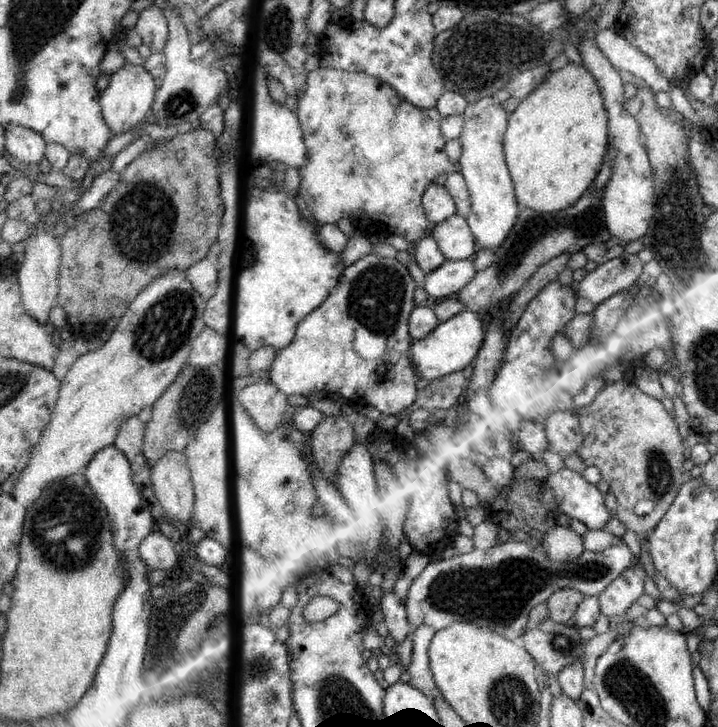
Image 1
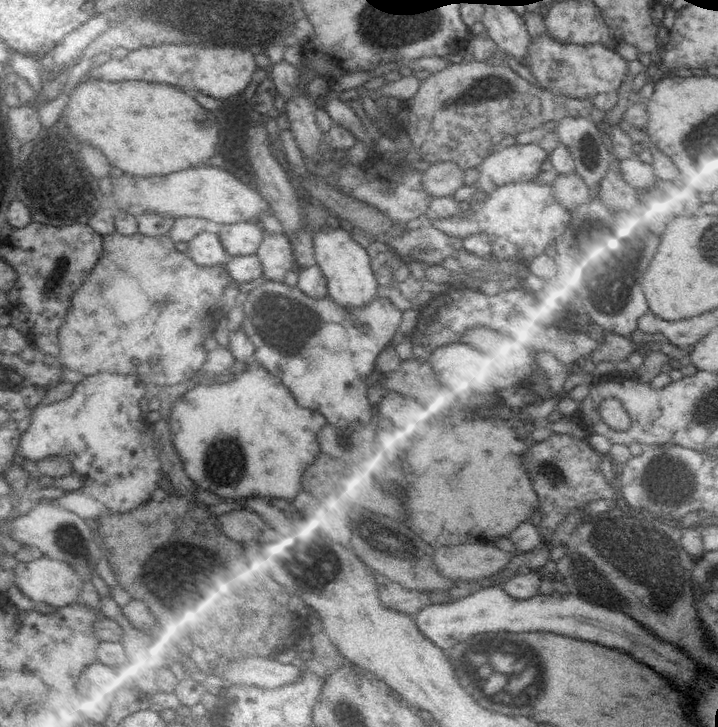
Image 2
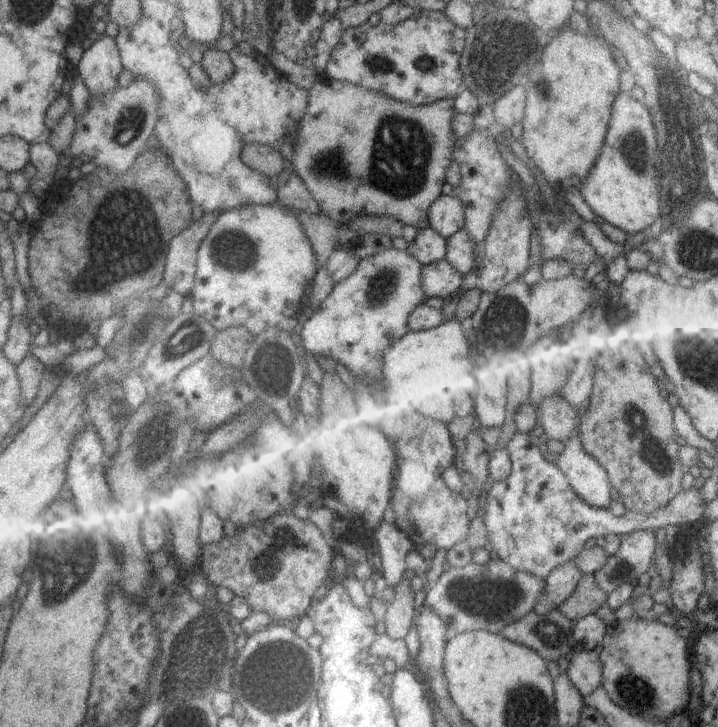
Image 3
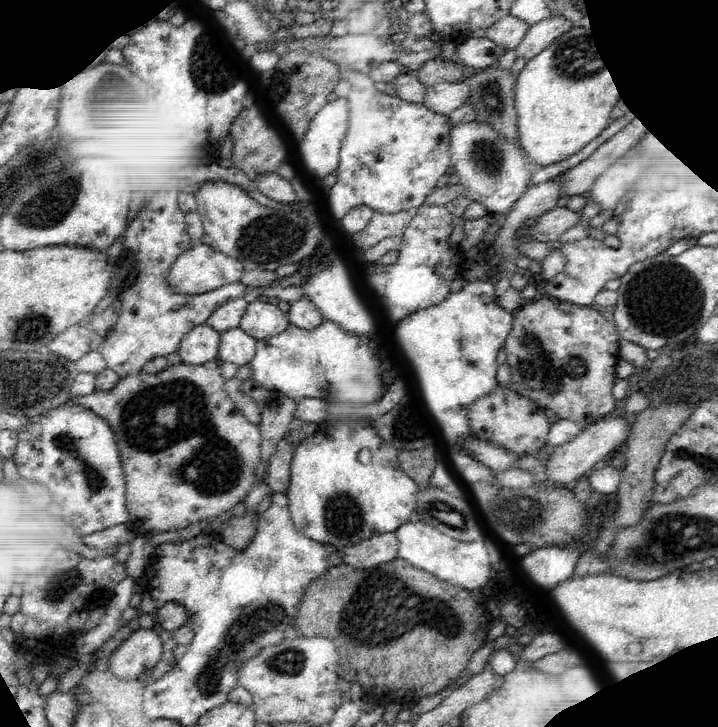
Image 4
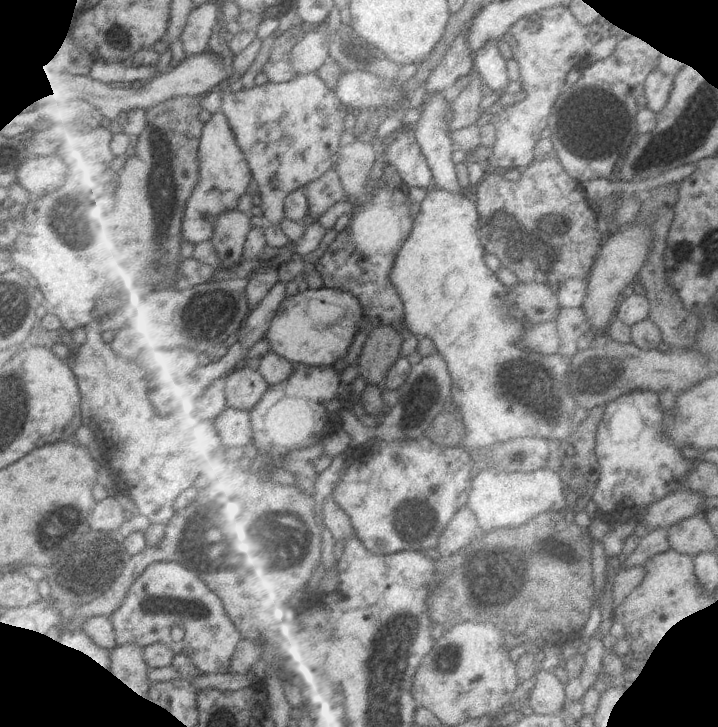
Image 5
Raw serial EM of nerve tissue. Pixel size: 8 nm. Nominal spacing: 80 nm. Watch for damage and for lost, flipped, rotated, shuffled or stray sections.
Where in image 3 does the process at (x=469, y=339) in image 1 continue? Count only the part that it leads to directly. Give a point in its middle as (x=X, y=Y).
(x=422, y=363)

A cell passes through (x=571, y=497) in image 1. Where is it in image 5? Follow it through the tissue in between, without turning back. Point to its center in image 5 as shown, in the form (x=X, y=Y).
(x=223, y=178)

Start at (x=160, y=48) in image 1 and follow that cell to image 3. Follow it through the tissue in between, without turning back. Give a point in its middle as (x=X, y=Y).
(x=126, y=8)

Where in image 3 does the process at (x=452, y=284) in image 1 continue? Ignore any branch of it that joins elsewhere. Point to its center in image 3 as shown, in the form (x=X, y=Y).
(x=439, y=279)

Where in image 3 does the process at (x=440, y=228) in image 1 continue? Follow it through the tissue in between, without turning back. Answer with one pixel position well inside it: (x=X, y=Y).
(x=461, y=252)

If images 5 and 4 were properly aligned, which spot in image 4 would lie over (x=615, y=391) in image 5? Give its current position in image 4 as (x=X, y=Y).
(x=541, y=542)

